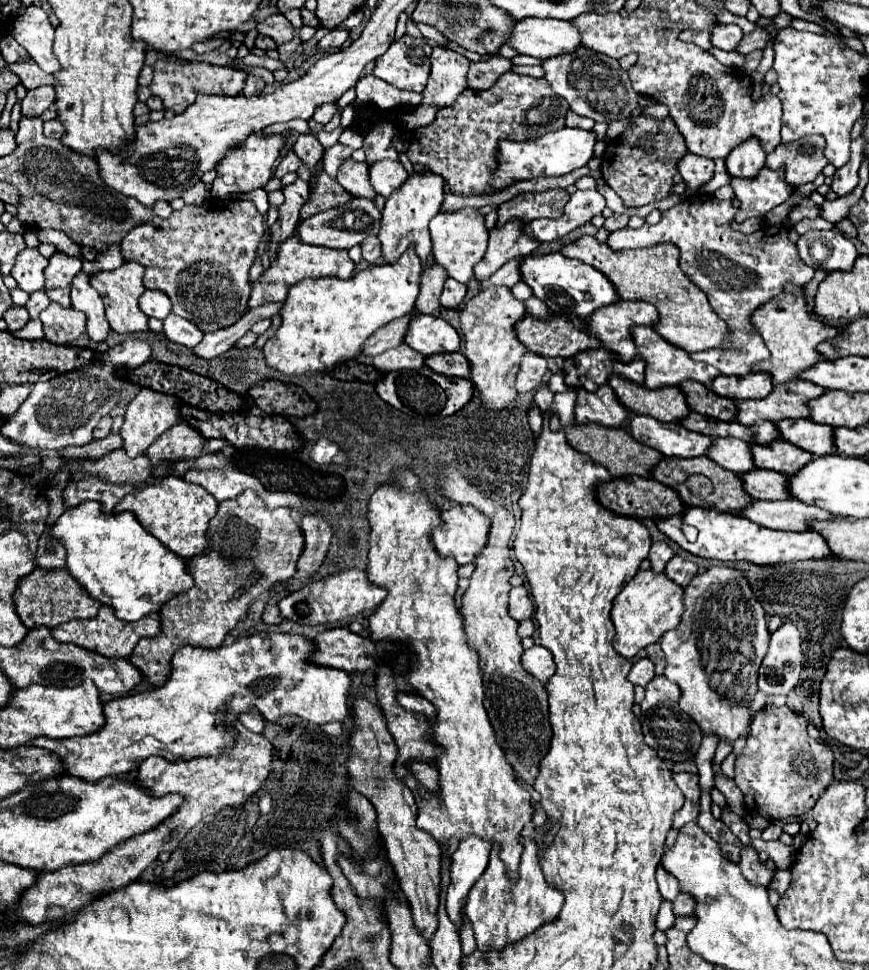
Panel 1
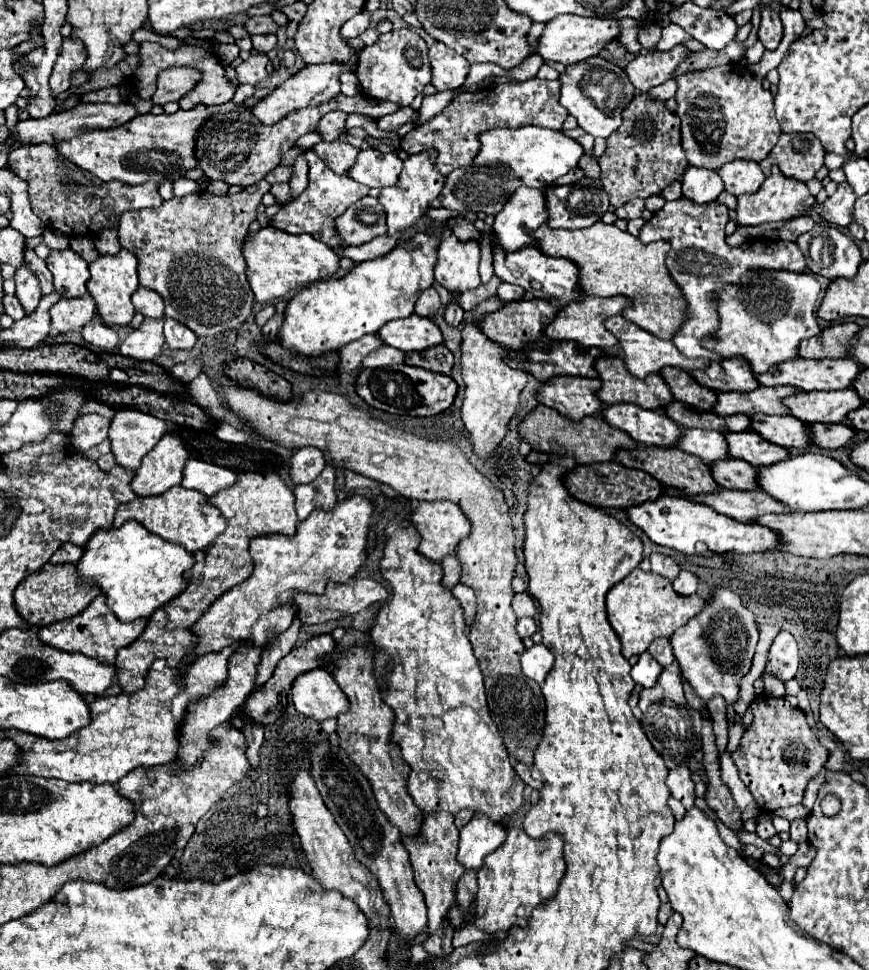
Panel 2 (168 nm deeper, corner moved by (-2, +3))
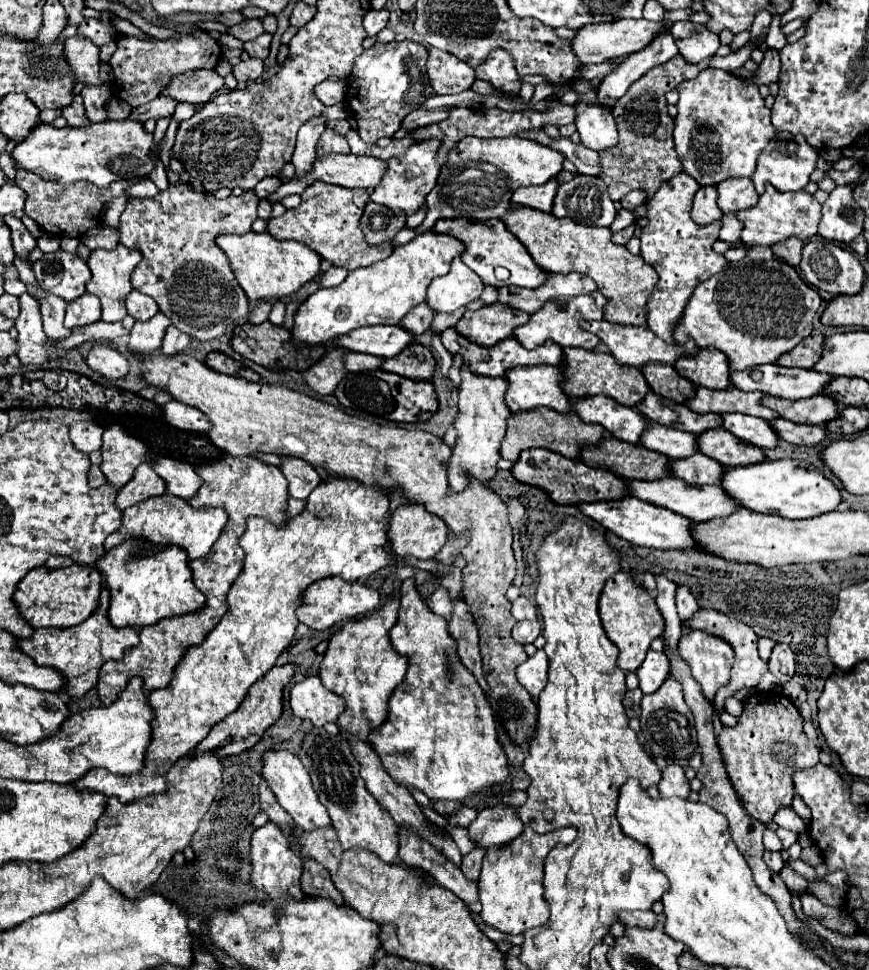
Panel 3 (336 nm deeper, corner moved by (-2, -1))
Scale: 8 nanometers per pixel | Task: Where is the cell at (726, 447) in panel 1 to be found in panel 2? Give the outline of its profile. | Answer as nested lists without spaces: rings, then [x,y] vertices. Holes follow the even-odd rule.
[[[684,429],[684,439],[680,439],[680,449],[690,455],[700,457],[704,463],[714,463],[718,459],[726,459],[728,445],[724,435],[718,431],[688,431]]]

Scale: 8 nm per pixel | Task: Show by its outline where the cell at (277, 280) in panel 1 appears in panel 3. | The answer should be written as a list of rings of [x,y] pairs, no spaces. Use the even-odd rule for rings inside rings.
[[[246,233],[246,235],[220,235],[218,247],[226,251],[230,267],[252,303],[266,299],[280,299],[296,293],[304,283],[316,279],[322,257],[298,241],[278,241],[268,233]]]

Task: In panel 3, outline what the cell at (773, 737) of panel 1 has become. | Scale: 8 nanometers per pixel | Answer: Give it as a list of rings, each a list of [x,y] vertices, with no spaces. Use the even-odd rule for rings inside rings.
[[[758,691],[744,701],[744,711],[738,717],[738,725],[732,729],[724,727],[722,733],[718,735],[718,745],[720,745],[730,781],[736,793],[742,797],[742,805],[746,803],[744,809],[748,811],[748,815],[762,823],[770,823],[772,817],[778,813],[778,809],[792,805],[792,799],[794,799],[792,777],[796,769],[814,767],[818,763],[820,747],[806,737],[802,725],[804,721],[800,717],[800,711],[788,697],[784,697],[780,691]]]

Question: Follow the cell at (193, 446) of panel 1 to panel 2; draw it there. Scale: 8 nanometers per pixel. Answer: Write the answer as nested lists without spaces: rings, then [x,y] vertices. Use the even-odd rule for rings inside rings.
[[[164,435],[154,449],[144,457],[140,469],[130,481],[130,489],[138,497],[162,495],[182,481],[182,469],[188,451],[178,435]]]

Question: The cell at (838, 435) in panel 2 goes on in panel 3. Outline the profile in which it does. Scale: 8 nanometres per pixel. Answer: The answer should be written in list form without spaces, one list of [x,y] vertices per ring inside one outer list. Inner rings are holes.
[[[780,417],[776,421],[770,421],[770,425],[778,431],[784,441],[792,445],[820,445],[826,437],[824,427],[820,425],[798,425]]]

